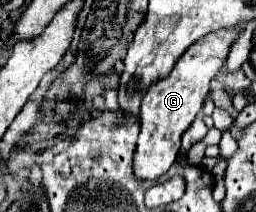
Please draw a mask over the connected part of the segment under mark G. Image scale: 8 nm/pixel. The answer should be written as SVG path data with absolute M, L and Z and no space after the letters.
M217 30L205 36L205 40L197 40L197 44L193 44L193 48L189 48L189 52L177 60L177 68L173 68L171 76L161 80L157 88L149 88L141 104L141 132L133 158L133 174L137 180L157 180L173 166L181 146L181 136L191 126L197 112L201 112L203 100L211 90L209 80L213 80L221 70L223 60L227 58L237 36L239 30Z

